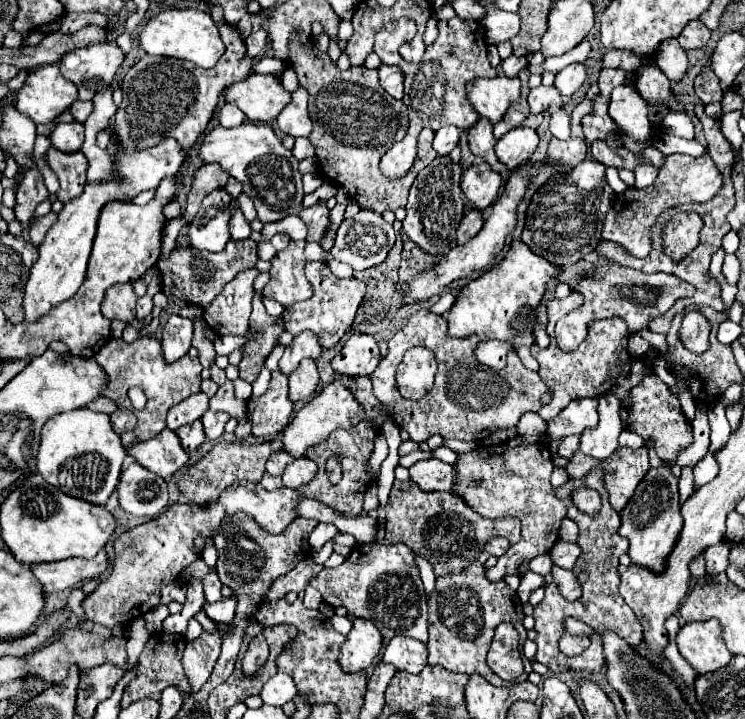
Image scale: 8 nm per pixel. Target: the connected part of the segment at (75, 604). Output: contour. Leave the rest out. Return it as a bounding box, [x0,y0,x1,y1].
[68,588,86,626]

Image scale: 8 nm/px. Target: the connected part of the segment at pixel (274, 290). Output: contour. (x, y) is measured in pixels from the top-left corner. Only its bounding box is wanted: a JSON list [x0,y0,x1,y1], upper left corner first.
[262,240,312,308]

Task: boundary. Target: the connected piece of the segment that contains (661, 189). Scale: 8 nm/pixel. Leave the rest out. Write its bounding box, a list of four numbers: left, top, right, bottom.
[602,154,722,258]

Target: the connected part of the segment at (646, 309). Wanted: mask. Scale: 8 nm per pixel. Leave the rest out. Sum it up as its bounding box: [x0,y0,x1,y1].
[554,250,694,352]

